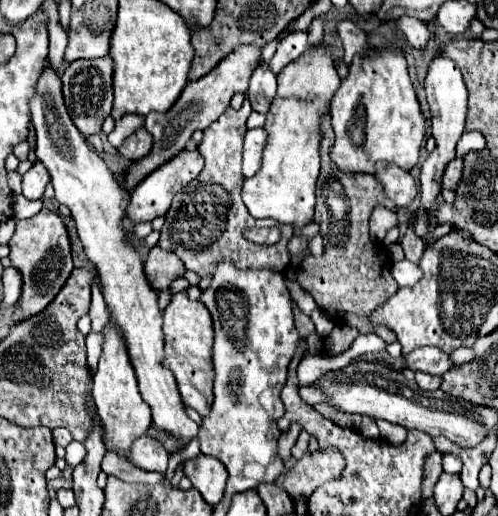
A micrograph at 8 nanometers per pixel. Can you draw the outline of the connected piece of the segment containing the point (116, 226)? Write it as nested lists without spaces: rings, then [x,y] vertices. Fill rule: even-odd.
[[[48,61],[28,105],[32,113],[32,125],[36,129],[36,157],[46,165],[50,173],[56,201],[64,203],[70,209],[84,251],[98,271],[110,317],[118,323],[118,327],[122,327],[122,335],[126,335],[126,347],[130,351],[130,361],[134,363],[142,399],[152,407],[154,427],[170,431],[172,435],[178,435],[178,439],[188,443],[198,435],[200,427],[184,413],[176,379],[172,371],[162,365],[164,335],[158,297],[146,283],[144,265],[138,257],[136,247],[126,241],[126,235],[122,231],[122,217],[130,195],[120,187],[102,157],[86,143],[84,135],[72,123],[62,97],[60,73]]]

